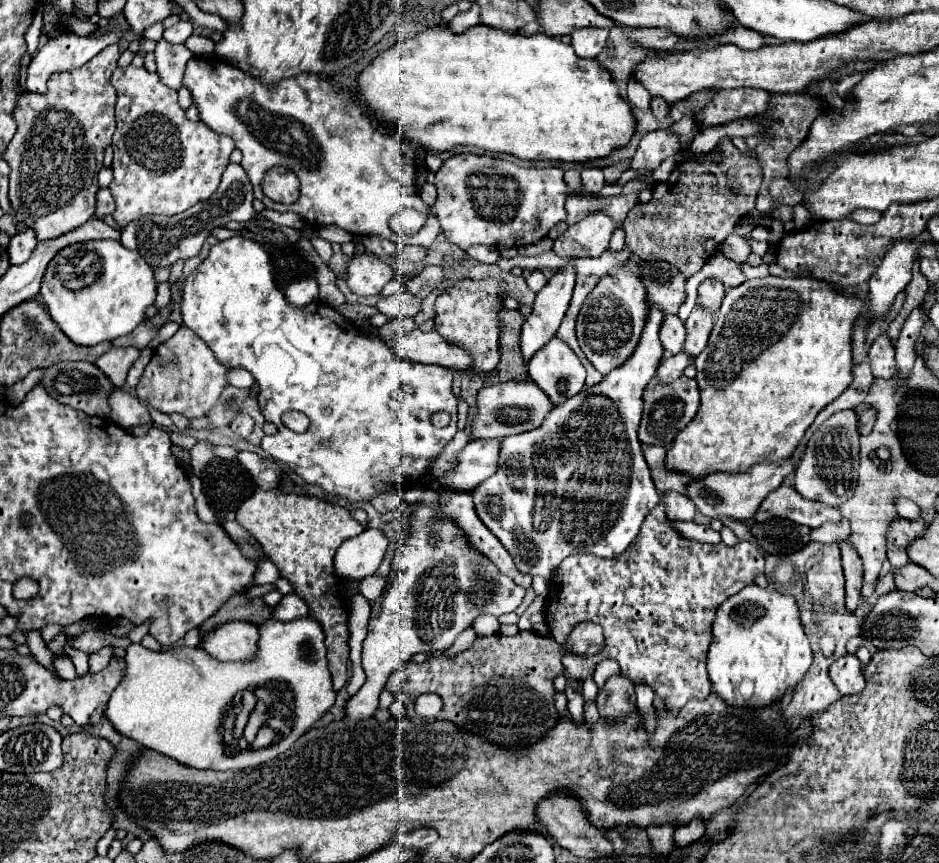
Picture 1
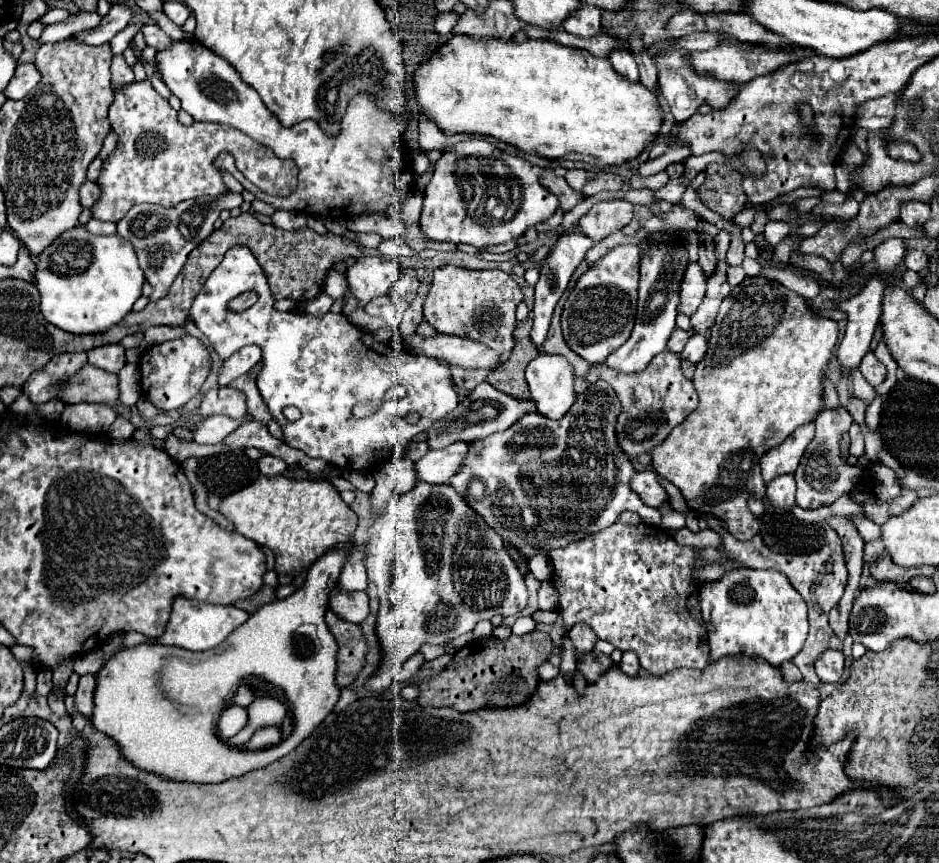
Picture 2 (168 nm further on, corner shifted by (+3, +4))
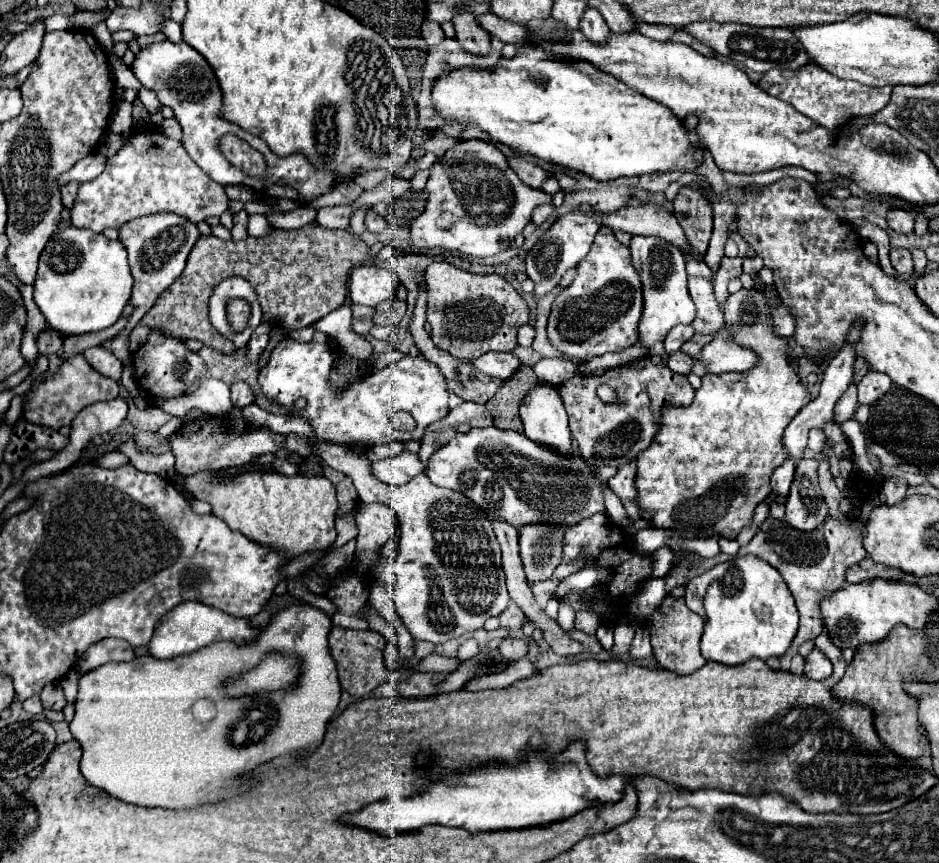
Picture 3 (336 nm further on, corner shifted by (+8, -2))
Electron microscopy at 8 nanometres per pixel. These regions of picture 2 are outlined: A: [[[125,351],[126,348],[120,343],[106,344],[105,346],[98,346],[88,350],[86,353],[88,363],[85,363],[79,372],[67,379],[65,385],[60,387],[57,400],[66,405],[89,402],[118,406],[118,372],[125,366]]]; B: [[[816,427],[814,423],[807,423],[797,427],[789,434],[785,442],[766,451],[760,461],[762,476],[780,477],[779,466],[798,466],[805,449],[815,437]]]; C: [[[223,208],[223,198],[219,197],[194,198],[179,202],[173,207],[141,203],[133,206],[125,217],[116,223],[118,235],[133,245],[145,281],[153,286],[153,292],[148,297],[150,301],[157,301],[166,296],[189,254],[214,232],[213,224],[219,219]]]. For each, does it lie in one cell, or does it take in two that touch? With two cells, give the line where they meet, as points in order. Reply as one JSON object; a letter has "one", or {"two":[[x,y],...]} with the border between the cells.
{"A":{"two":[[87,363],[102,369],[117,374]]},"B":"one","C":"one"}

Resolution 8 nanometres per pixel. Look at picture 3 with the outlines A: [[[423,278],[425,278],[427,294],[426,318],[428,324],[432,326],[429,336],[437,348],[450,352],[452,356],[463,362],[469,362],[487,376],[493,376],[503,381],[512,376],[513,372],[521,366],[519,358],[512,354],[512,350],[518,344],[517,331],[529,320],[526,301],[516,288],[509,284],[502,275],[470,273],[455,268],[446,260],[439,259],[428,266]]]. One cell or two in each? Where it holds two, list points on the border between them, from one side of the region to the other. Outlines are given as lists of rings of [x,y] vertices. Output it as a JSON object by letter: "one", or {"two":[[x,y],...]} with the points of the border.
{"A":{"two":[[511,351],[485,351],[468,361]]}}

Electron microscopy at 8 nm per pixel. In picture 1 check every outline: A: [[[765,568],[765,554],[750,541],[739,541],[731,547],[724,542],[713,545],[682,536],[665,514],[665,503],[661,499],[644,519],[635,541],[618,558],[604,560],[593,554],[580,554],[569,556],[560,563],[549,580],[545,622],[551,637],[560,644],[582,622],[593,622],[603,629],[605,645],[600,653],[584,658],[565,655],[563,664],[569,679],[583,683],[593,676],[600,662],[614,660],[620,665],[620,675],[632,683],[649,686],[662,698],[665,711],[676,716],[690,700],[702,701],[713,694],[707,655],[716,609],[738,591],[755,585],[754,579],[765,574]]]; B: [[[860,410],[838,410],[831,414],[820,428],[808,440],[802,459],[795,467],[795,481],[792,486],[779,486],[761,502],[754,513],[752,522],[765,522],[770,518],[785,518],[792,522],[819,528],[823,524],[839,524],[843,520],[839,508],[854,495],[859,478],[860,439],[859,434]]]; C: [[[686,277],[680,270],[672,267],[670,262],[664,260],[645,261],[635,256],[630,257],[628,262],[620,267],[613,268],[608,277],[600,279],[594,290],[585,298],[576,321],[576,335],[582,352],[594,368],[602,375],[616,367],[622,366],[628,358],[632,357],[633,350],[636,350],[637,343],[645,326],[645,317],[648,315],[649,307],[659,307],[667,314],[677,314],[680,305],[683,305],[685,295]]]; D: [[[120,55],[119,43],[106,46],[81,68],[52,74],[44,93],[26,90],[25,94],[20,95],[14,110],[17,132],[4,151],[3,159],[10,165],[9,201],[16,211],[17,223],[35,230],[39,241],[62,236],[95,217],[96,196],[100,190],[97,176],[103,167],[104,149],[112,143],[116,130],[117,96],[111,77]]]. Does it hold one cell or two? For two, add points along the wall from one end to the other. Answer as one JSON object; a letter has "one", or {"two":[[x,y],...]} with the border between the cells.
{"A":"one","B":{"two":[[794,487],[807,499],[820,501],[831,506]]},"C":{"two":[[630,260],[639,270],[645,300],[649,306]]},"D":"one"}

